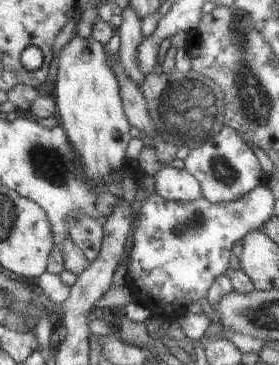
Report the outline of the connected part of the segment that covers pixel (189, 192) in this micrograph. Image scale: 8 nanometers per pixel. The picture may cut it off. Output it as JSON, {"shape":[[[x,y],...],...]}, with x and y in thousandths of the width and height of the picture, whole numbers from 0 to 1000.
{"shape":[[[581,455],[548,479],[556,521],[588,545],[663,553],[728,540],[706,490],[670,463]]]}

